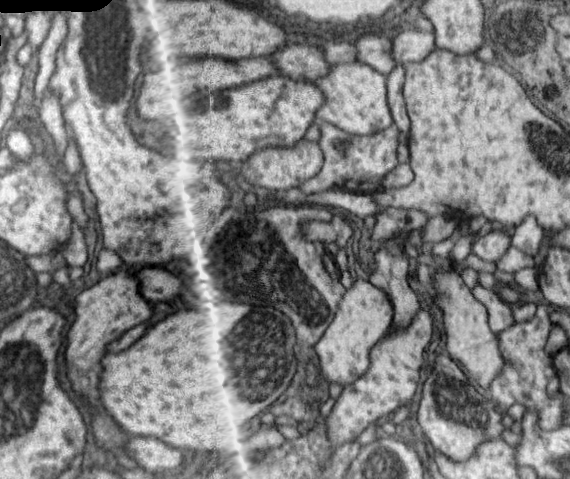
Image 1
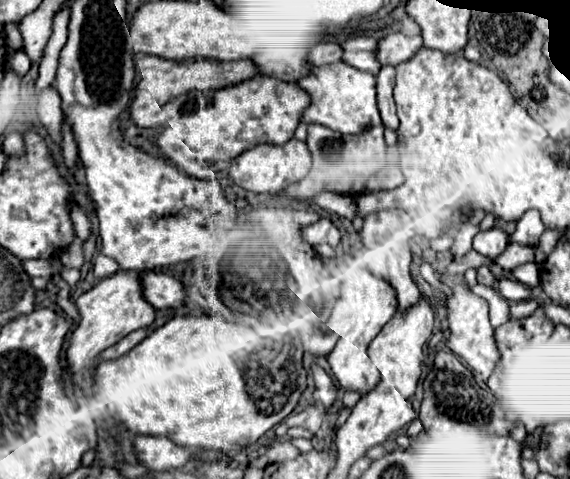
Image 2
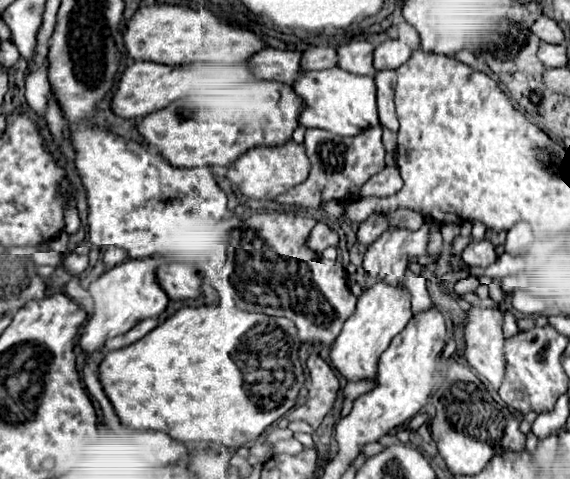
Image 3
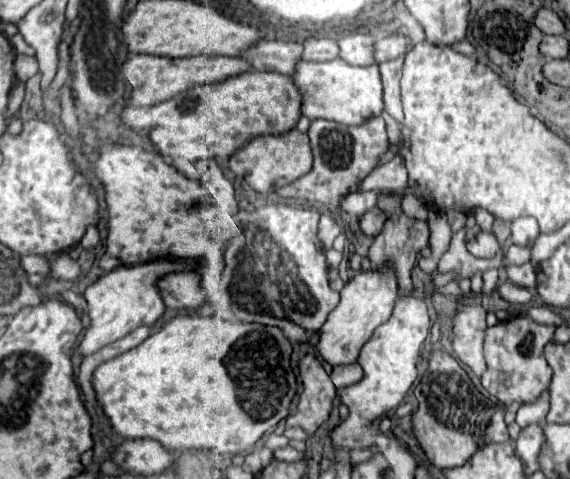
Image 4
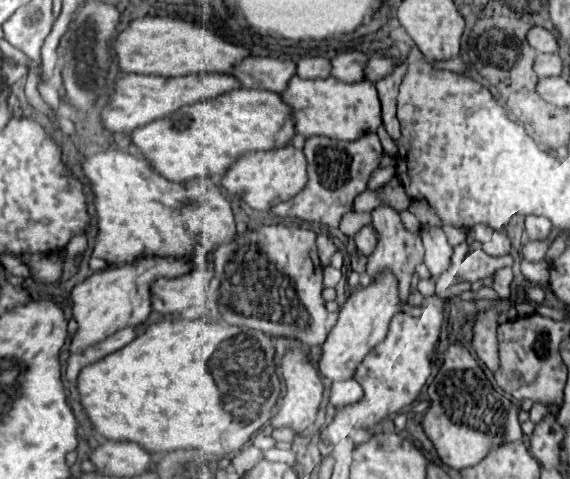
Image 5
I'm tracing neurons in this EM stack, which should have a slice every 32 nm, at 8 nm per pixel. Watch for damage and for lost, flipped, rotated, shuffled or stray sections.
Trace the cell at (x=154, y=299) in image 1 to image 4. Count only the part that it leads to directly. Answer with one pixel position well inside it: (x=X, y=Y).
(x=180, y=290)

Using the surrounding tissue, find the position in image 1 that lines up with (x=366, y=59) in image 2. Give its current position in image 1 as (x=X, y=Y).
(x=375, y=58)

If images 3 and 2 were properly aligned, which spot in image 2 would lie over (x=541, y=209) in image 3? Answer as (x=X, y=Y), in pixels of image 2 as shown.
(x=551, y=198)

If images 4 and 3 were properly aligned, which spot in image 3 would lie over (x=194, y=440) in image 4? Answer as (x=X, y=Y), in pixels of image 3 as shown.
(x=199, y=433)

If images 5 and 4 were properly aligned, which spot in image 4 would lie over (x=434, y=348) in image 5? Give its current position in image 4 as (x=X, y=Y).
(x=419, y=350)

